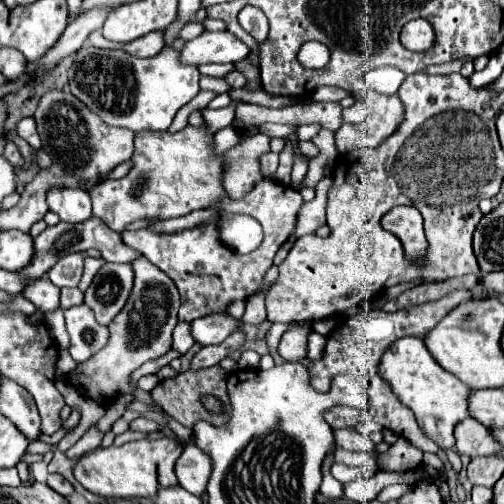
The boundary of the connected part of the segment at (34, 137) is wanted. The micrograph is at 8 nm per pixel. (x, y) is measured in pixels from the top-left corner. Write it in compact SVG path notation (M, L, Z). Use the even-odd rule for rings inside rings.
M22 118L22 120L18 122L16 130L18 130L18 136L24 138L28 144L32 144L34 148L40 148L40 138L38 138L38 134L36 134L36 124L34 124L32 118Z

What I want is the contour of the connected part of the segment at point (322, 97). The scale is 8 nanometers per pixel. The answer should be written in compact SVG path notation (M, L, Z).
M322 86L312 94L312 98L320 102L340 102L346 96L348 92L342 92L342 88L334 88L334 86Z

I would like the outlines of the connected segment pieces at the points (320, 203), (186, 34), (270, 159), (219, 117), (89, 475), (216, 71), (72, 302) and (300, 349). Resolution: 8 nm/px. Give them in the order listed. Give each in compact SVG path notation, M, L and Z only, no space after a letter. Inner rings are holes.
M324 176L318 184L316 184L316 198L312 202L306 202L300 210L300 218L294 230L294 236L300 238L304 234L312 234L316 232L320 226L326 224L326 198L328 198L328 190L332 186L332 178Z
M188 22L188 24L182 28L182 32L180 32L180 38L184 38L184 40L192 40L192 38L198 38L198 36L200 36L204 30L206 30L206 28L204 28L204 24Z
M266 152L260 156L260 172L264 176L274 174L276 168L278 168L278 154L276 152Z
M232 100L226 108L220 108L220 110L210 110L210 108L204 108L202 114L204 114L204 124L210 128L210 132L216 132L224 126L228 126L232 120L234 120L234 110L236 110L236 104L238 100Z
M141 439L128 442L124 446L110 446L110 448L96 448L94 452L82 456L74 466L76 480L102 498L152 498L158 492L158 468L156 462L158 452L154 452L154 440Z
M200 64L198 70L200 70L200 74L206 74L206 76L224 78L230 70L234 70L234 64Z
M62 288L62 296L60 296L60 308L66 310L70 306L78 306L82 304L82 290L80 288Z
M292 326L290 330L286 330L280 340L278 354L286 362L296 362L296 360L304 358L306 356L306 338L310 332L312 332L310 326Z

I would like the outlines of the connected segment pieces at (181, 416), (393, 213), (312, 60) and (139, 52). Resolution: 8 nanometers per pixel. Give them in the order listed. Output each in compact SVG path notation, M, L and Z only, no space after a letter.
M210 366L210 368L202 368L196 372L180 372L174 378L166 378L160 380L160 384L152 390L152 398L154 402L166 412L170 414L174 420L178 420L182 426L192 428L200 418L218 418L218 426L226 424L226 414L212 414L208 412L202 404L200 398L204 394L212 394L218 396L224 404L228 400L228 392L226 392L226 370L222 366Z
M394 206L382 216L382 228L400 238L404 253L412 262L424 258L428 240L422 230L422 216L414 206Z
M306 42L301 46L297 58L305 68L324 68L330 62L330 50L320 42Z
M150 32L150 34L126 44L124 50L138 58L150 58L150 56L156 56L162 50L162 46L164 46L162 32Z

